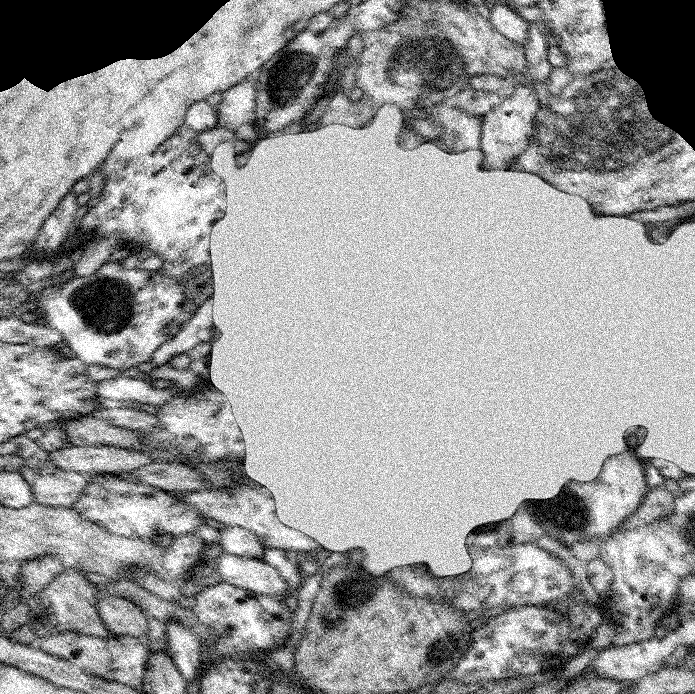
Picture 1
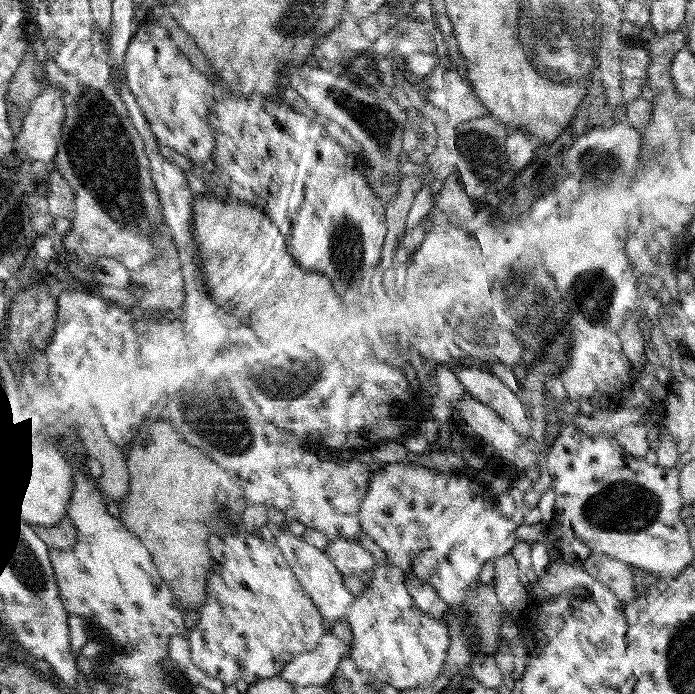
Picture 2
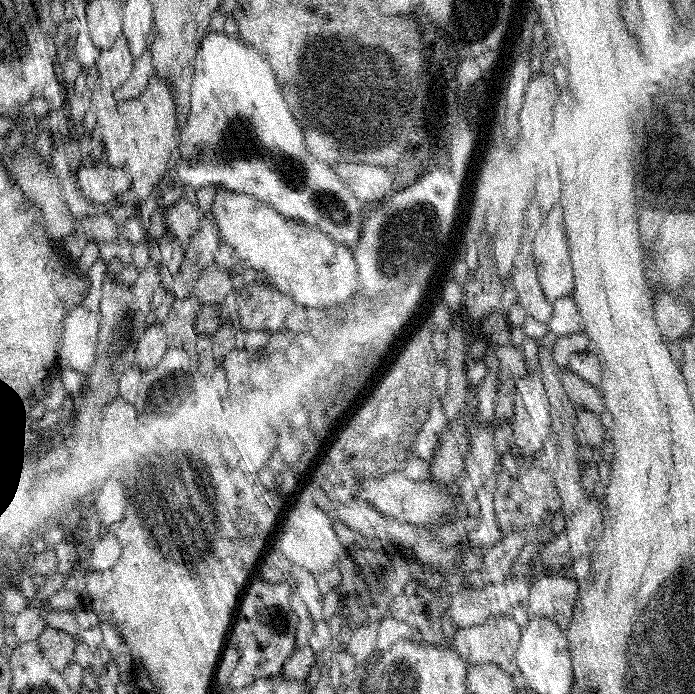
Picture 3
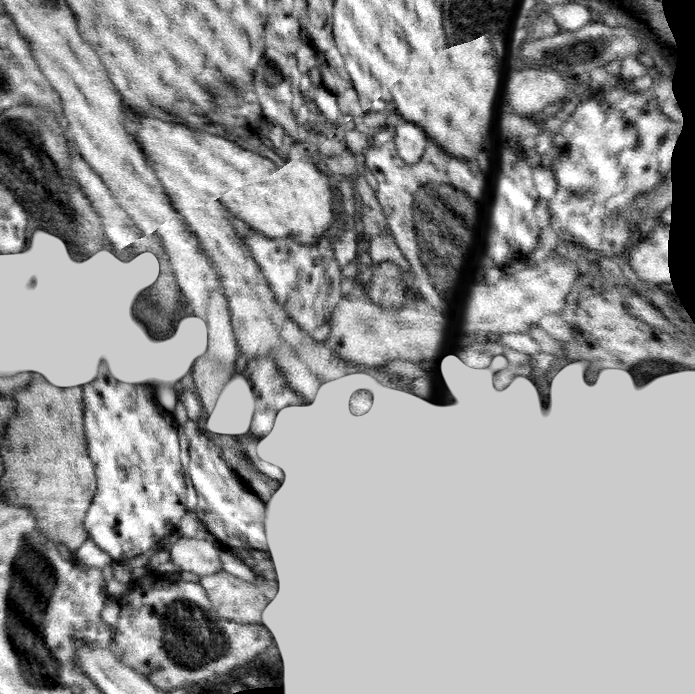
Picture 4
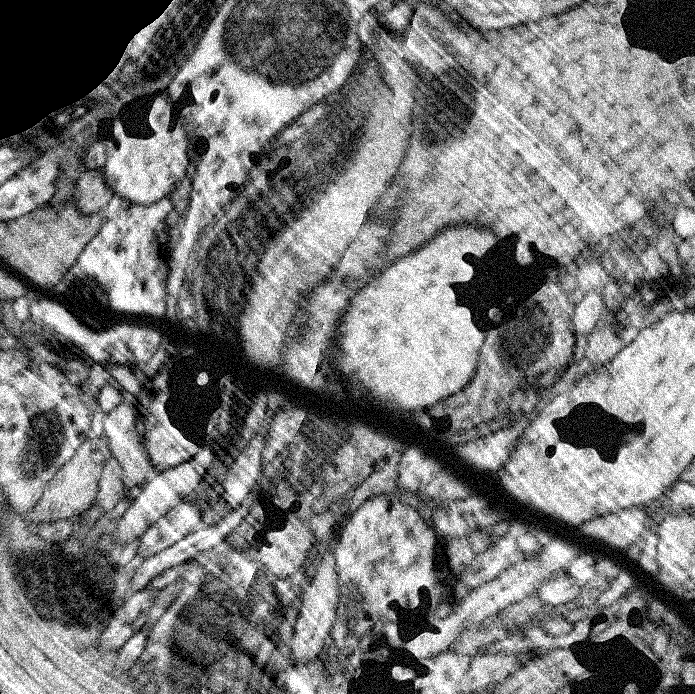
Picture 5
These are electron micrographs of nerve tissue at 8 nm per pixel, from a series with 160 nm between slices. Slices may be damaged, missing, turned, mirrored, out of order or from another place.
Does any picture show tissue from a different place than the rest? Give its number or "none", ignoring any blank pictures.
3

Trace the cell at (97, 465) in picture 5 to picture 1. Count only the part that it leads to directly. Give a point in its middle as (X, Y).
(120, 615)

